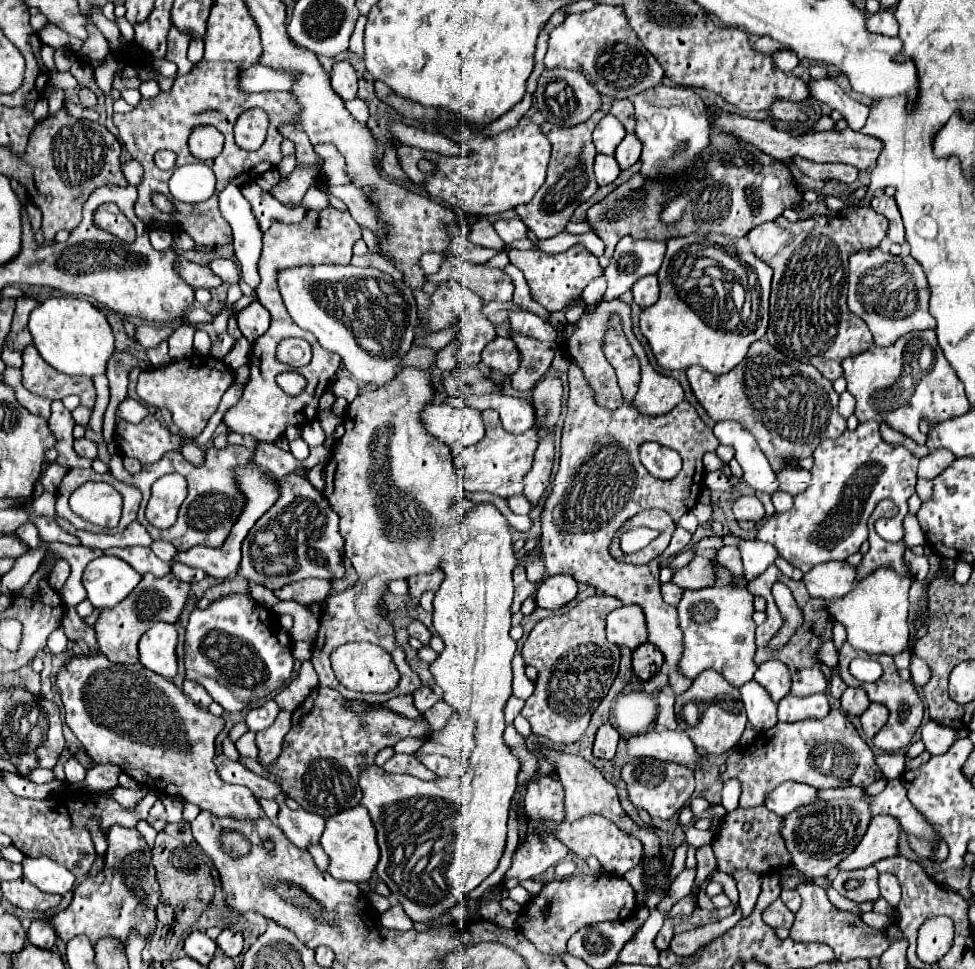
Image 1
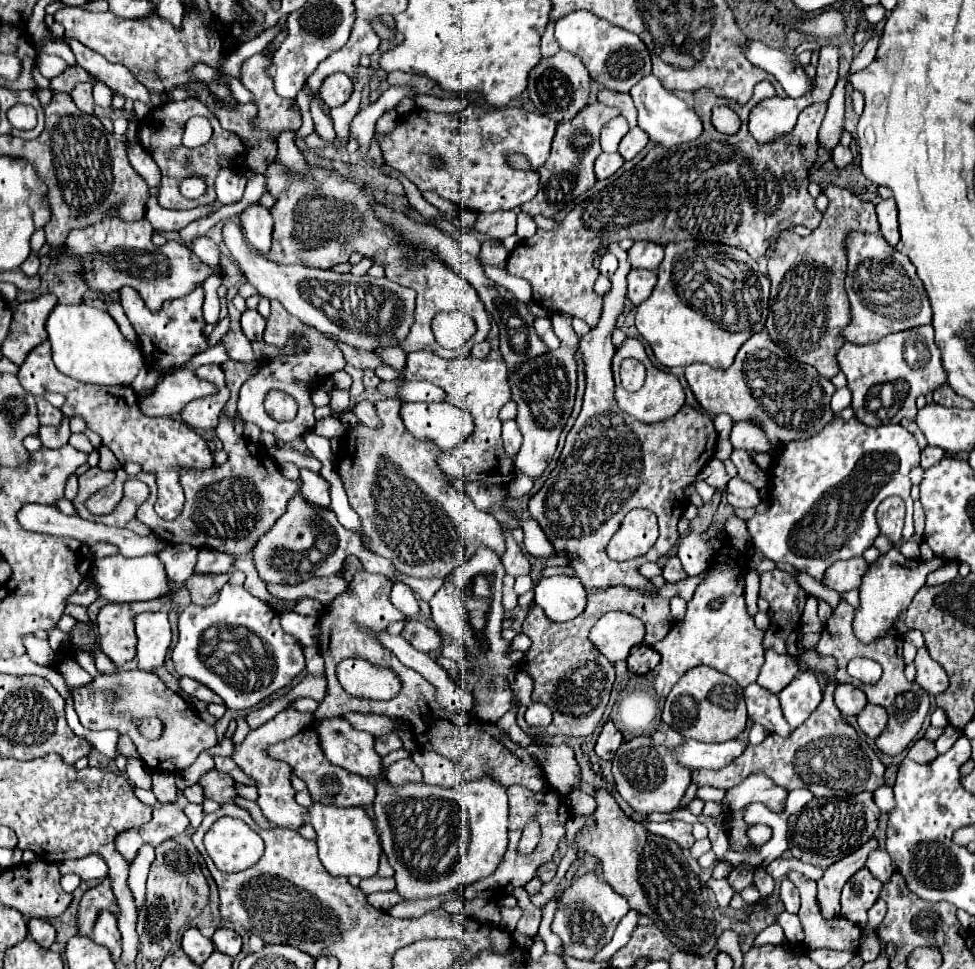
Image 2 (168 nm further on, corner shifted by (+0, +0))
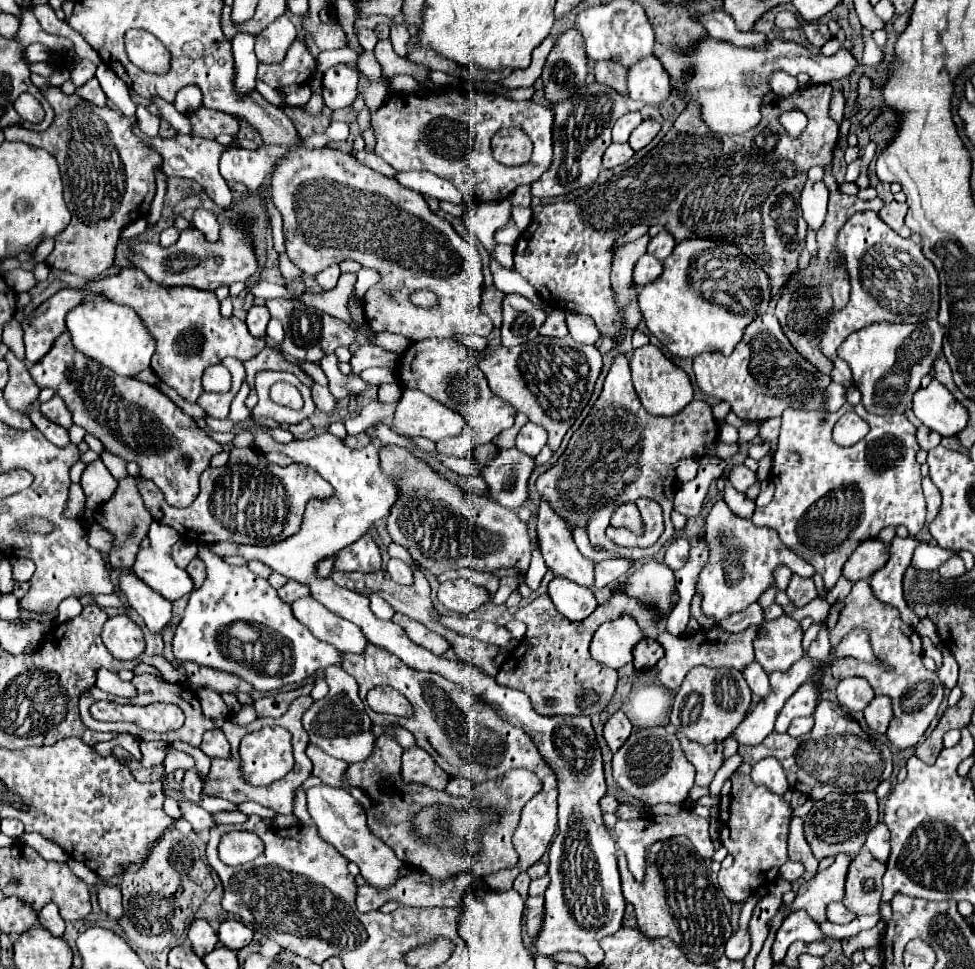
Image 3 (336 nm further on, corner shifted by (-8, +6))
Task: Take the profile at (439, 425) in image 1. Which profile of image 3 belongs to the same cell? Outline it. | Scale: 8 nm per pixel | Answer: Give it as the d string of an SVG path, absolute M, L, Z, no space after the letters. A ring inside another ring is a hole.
M404 389L396 405L390 429L406 437L424 437L440 441L454 437L464 429L466 421L452 409L436 403L418 389Z

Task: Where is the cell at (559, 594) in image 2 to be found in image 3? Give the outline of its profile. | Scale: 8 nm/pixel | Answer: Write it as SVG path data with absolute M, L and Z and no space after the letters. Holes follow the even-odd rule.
M556 577L550 581L548 595L552 597L556 609L568 621L584 621L598 607L596 597L590 589L586 589L578 583L572 583L564 577Z

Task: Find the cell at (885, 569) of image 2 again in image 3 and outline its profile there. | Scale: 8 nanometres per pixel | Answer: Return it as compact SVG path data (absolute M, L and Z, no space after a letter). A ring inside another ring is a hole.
M920 541L916 551L914 551L914 557L912 557L912 567L922 569L922 571L936 571L944 561L948 561L954 555L956 555L954 551L948 551L948 549L942 549L938 545L930 545L926 541Z

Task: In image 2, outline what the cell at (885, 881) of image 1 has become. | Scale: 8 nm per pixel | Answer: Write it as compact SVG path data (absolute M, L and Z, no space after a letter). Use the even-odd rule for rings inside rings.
M876 849L870 853L868 861L866 861L866 867L870 869L870 873L882 881L882 883L888 883L888 879L892 877L894 873L894 867L892 867L892 859L890 855L884 851L884 849Z

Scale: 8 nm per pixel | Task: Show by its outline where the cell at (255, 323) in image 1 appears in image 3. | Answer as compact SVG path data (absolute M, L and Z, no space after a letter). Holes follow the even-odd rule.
M252 307L248 311L248 317L246 317L246 325L248 325L248 331L250 335L258 337L258 339L264 339L266 337L266 325L270 321L270 313L266 307Z

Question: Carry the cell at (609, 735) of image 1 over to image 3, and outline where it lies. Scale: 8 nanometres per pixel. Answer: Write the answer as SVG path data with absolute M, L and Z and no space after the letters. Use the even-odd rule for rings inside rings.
M616 711L604 725L604 739L608 743L608 747L612 749L612 753L616 753L624 741L630 737L632 731L632 723L628 721L628 717L622 711Z

